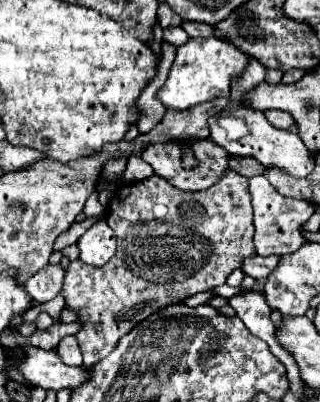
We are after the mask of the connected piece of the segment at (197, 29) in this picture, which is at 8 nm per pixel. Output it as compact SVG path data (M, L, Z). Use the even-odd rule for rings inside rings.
M183 22L181 28L183 28L189 36L211 36L211 34L213 34L213 26L205 24L205 22Z

